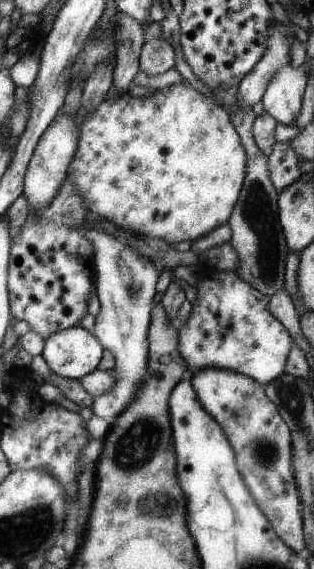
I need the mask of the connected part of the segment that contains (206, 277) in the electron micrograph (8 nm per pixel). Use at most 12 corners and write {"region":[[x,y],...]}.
{"region":[[200,259],[177,327],[186,377],[205,367],[266,386],[287,329],[269,296]]}

